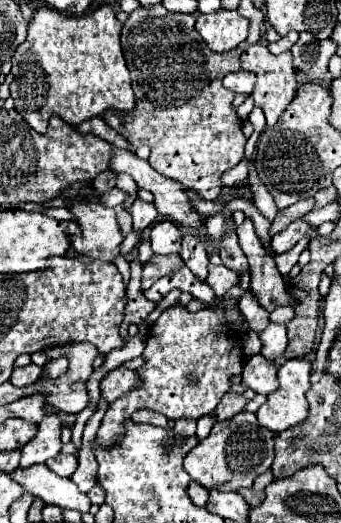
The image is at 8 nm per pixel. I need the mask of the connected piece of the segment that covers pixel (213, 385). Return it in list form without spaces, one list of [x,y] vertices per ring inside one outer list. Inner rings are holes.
[[[183,306],[167,308],[159,320],[147,332],[147,346],[143,352],[145,366],[139,368],[139,378],[143,380],[143,388],[135,392],[127,392],[111,404],[105,412],[105,418],[97,430],[97,440],[101,448],[111,448],[111,444],[119,444],[125,428],[123,424],[131,418],[133,412],[147,408],[165,414],[171,420],[179,418],[201,418],[211,414],[225,392],[231,388],[231,376],[237,376],[241,368],[241,334],[237,334],[227,322],[223,322],[223,312],[215,310],[197,310],[187,312]],[[223,328],[223,332],[215,332]],[[187,372],[195,372],[199,376],[199,384],[187,384],[183,376]]]

